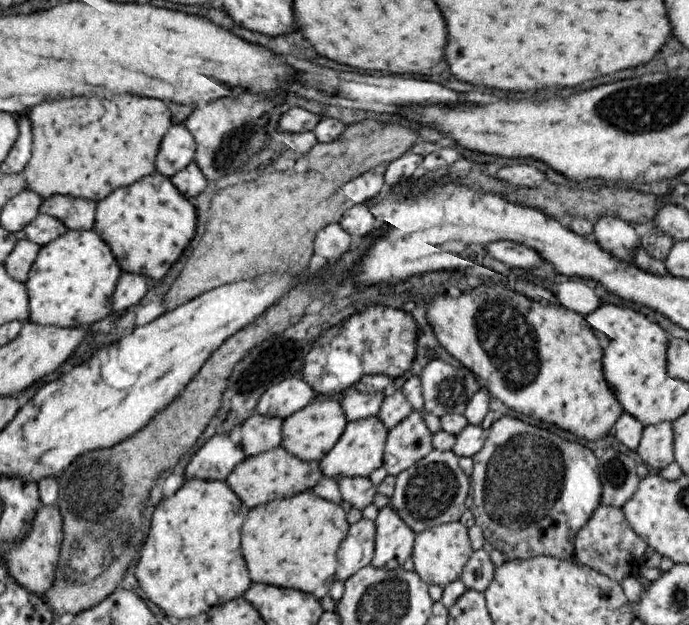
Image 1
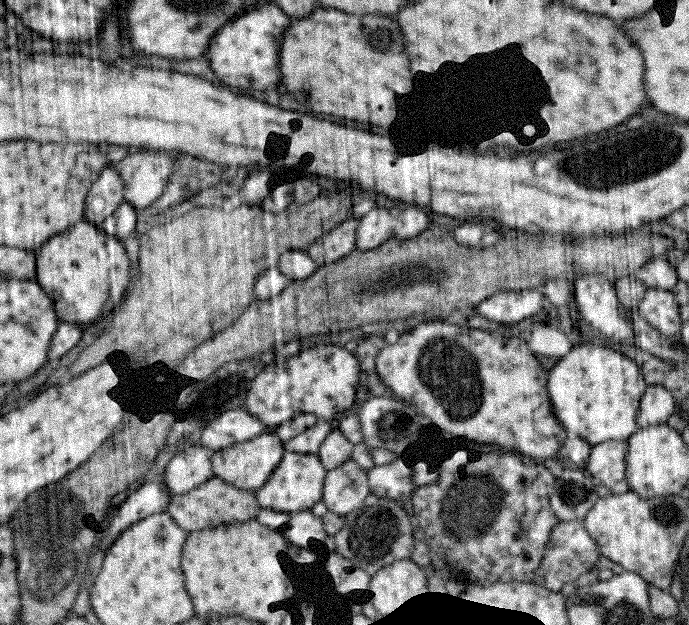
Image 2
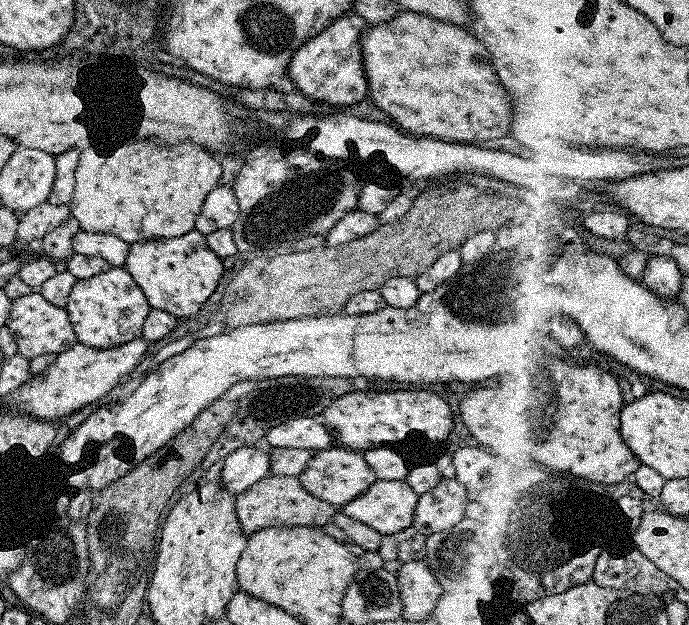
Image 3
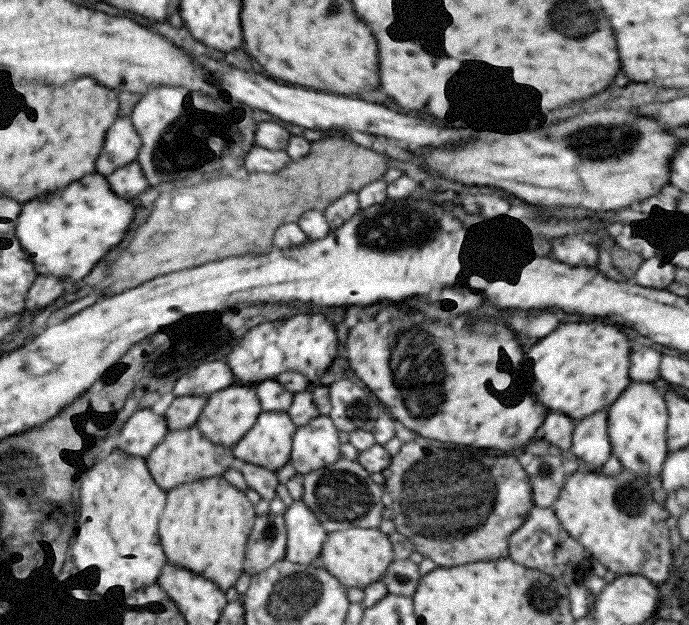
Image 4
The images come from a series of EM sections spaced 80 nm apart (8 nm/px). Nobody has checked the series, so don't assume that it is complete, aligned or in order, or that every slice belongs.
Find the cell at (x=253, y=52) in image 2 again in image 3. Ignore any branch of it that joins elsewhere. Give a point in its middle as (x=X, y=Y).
(x=327, y=67)

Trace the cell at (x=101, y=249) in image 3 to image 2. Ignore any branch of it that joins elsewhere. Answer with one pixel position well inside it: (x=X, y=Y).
(x=14, y=265)

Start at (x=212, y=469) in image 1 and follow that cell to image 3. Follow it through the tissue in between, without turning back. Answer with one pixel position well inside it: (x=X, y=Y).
(x=244, y=467)

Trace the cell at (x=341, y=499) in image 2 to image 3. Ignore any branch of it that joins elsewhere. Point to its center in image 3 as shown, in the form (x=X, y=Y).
(x=441, y=508)

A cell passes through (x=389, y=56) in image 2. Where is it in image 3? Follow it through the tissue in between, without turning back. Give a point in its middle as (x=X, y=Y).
(x=432, y=75)

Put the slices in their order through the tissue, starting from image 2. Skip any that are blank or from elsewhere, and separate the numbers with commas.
2, 1, 4, 3

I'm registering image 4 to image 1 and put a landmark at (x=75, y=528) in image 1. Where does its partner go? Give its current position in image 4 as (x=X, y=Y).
(x=15, y=512)

